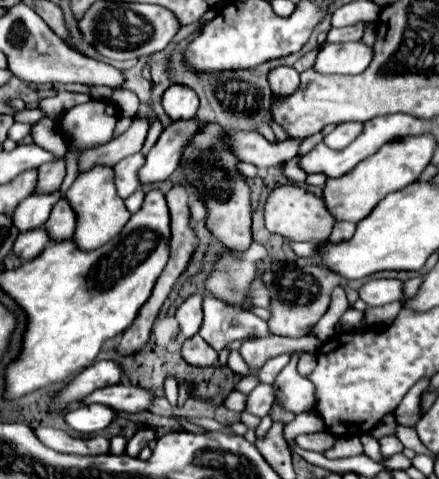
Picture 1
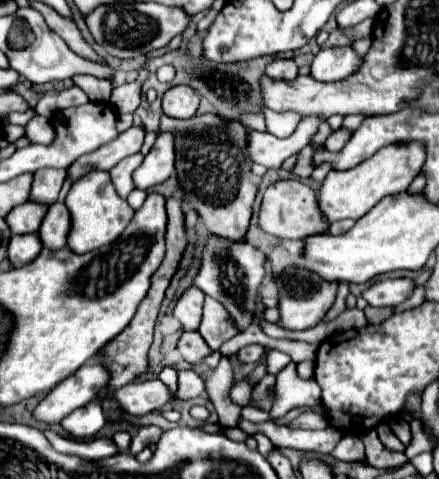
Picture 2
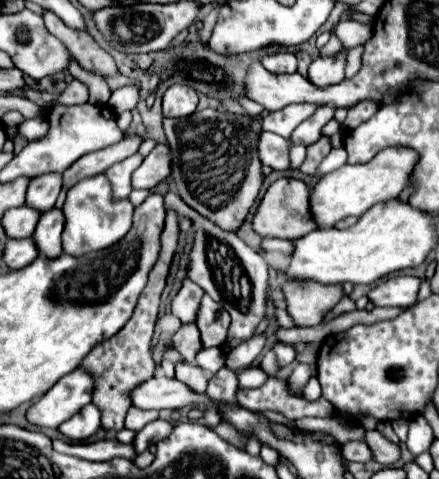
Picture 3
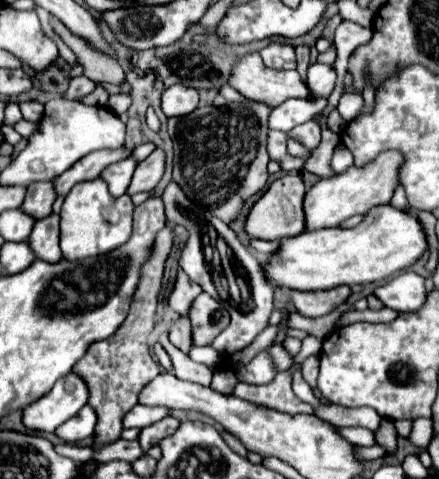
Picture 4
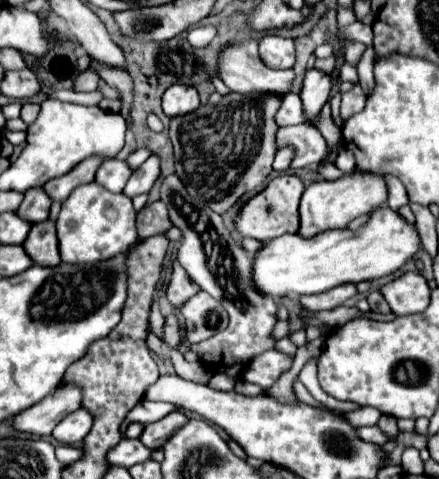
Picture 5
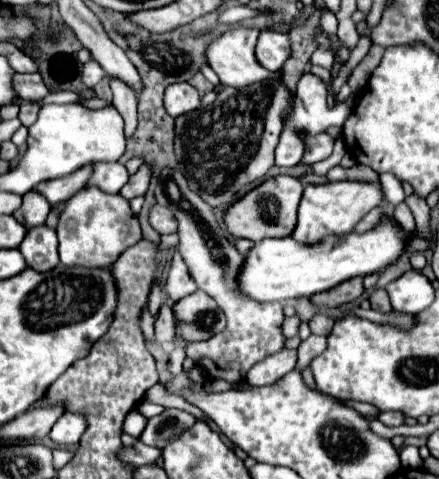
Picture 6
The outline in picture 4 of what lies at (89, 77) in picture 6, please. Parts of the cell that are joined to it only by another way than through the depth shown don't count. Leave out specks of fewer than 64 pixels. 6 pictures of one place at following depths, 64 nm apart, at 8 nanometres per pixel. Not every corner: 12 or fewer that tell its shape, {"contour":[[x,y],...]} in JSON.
{"contour":[[86,76],[70,80],[64,92],[66,100],[82,100],[94,90],[94,82]]}

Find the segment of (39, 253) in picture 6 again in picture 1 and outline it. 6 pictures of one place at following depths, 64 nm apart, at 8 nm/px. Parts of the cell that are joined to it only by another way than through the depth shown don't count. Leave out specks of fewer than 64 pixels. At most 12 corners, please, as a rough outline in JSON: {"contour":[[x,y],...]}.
{"contour":[[60,198],[44,224],[52,240],[70,240],[76,212]]}

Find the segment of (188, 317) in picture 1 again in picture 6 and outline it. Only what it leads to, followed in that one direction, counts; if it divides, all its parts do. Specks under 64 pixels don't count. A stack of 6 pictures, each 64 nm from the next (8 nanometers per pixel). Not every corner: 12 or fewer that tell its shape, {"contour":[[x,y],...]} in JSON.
{"contour":[[176,252],[166,280],[166,294],[178,302],[196,292],[184,260]]}

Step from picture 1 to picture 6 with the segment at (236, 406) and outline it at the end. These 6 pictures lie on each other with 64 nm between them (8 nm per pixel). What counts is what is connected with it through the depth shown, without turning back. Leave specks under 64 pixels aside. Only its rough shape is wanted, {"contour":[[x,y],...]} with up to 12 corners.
{"contour":[[280,350],[248,370],[250,386],[278,382],[296,366],[296,350]]}

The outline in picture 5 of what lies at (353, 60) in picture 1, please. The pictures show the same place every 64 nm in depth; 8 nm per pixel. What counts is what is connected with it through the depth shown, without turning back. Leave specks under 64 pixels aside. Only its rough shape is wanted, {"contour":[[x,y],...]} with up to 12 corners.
{"contour":[[306,72],[300,98],[314,122],[332,92],[332,76]]}

